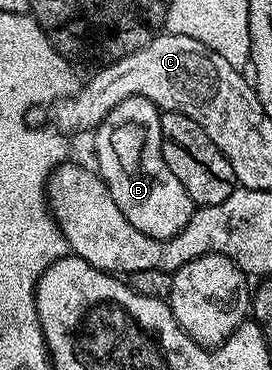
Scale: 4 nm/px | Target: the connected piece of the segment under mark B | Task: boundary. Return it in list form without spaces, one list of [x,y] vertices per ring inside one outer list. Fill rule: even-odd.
[[[132,96],[106,114],[91,139],[97,155],[96,171],[108,186],[111,198],[115,198],[115,206],[123,210],[123,218],[147,238],[169,240],[191,222],[195,205],[163,158],[162,115],[161,109],[147,98]]]

